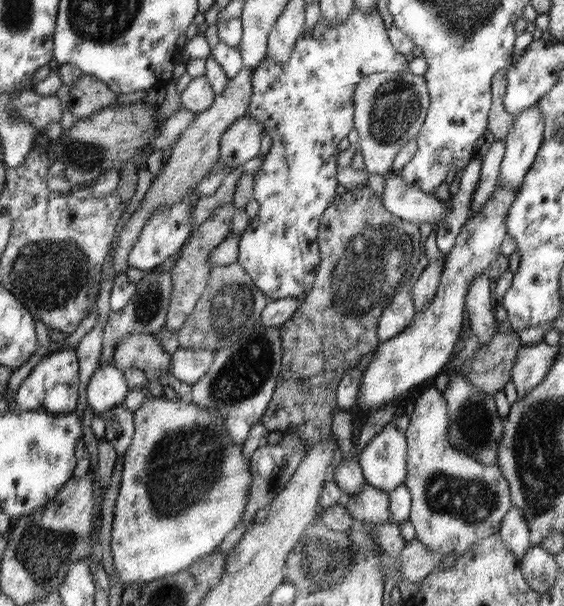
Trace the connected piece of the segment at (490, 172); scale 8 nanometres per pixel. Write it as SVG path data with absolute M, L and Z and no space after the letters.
M496 140L486 151L486 155L481 159L481 175L478 187L472 197L473 214L492 196L500 182L500 164L505 154L505 144L503 140Z

